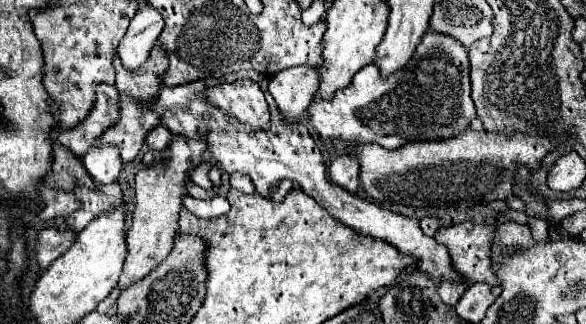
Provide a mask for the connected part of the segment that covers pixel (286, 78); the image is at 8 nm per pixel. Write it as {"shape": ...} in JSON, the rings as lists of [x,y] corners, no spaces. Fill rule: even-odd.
{"shape":[[[314,67],[284,69],[270,77],[270,93],[286,125],[298,123],[314,101],[318,91],[318,73]]]}

